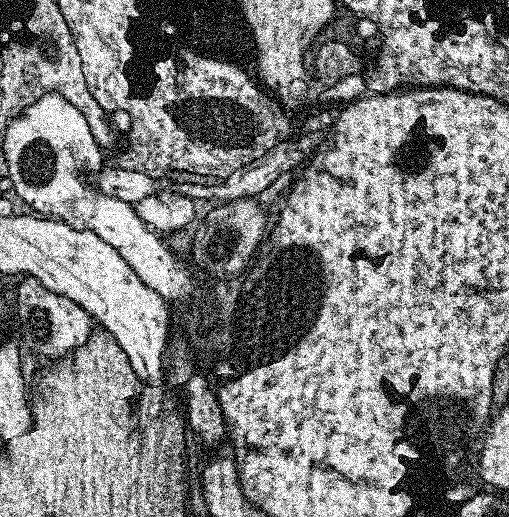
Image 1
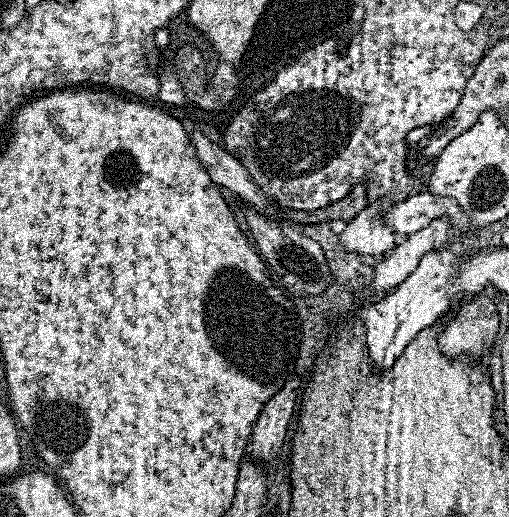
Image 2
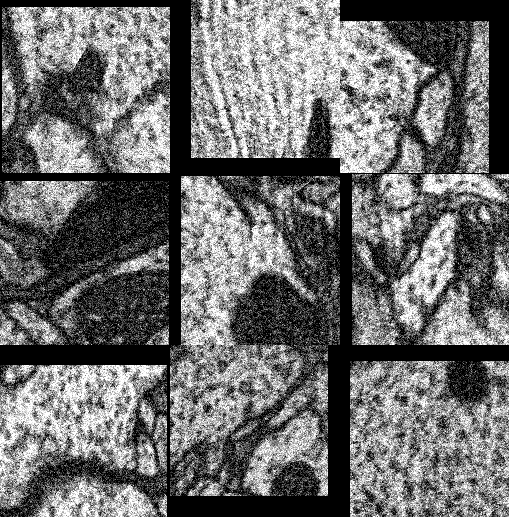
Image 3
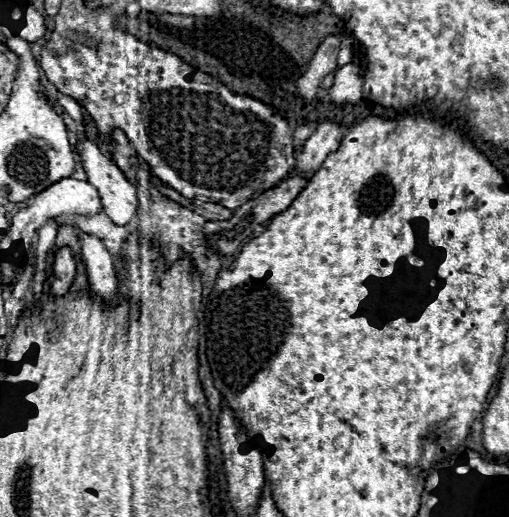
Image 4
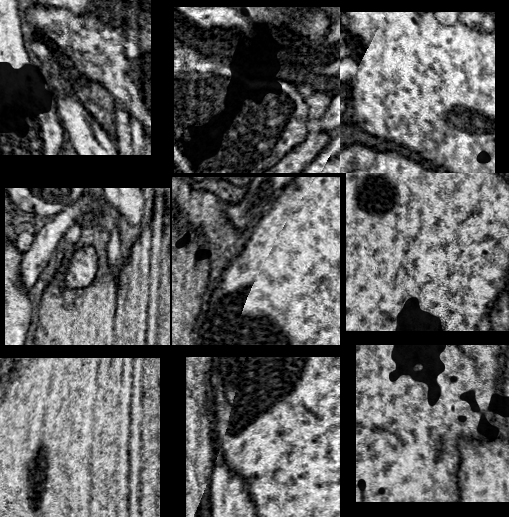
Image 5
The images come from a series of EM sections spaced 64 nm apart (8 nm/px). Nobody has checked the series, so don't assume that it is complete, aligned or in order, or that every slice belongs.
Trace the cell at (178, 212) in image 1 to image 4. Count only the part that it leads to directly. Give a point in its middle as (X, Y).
(116, 194)

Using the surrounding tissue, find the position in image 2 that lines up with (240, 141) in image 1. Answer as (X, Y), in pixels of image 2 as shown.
(277, 160)

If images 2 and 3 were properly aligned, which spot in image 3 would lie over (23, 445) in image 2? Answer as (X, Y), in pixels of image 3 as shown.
(20, 118)

